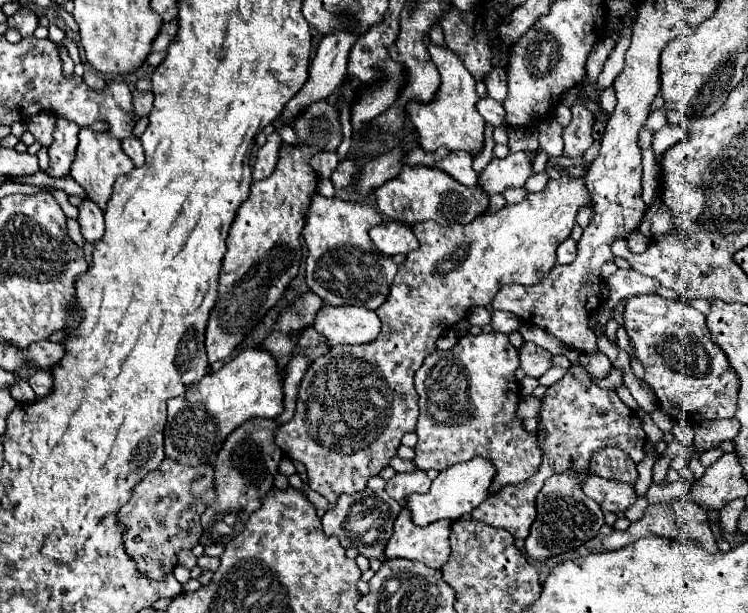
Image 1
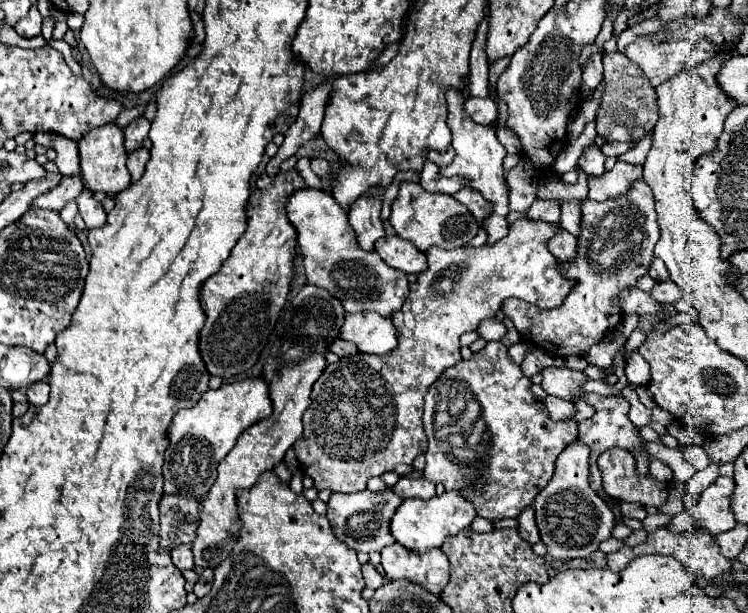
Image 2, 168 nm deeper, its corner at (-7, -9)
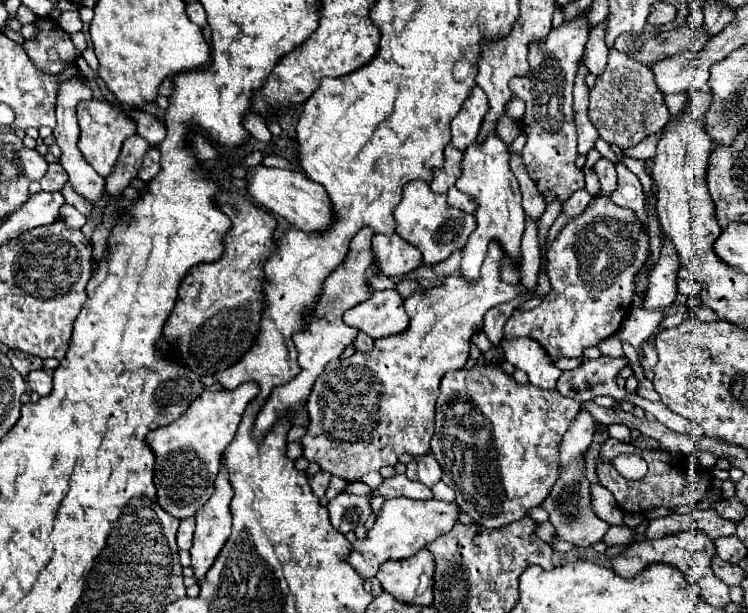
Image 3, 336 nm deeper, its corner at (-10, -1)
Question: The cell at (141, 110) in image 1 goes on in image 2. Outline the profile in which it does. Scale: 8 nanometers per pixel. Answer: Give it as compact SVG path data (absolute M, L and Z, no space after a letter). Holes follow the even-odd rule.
M139 116L139 118L135 118L135 120L125 128L125 148L127 148L129 152L141 148L141 142L147 138L149 124L151 124L151 122L149 122L145 116Z

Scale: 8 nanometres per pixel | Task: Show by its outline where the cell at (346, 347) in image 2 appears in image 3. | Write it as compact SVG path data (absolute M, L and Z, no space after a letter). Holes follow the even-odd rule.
M358 332L358 336L356 336L356 340L354 340L352 346L354 346L356 350L360 350L360 352L368 352L368 350L374 348L374 340L372 340L368 334Z

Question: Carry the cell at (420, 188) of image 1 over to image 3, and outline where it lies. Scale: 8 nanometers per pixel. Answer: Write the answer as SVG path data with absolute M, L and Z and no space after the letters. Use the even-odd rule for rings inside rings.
M412 180L402 190L402 200L394 210L396 234L408 244L416 246L422 252L424 266L436 266L438 262L450 258L450 254L458 252L468 236L476 230L476 218L458 208L448 206L446 194L436 194L422 180Z

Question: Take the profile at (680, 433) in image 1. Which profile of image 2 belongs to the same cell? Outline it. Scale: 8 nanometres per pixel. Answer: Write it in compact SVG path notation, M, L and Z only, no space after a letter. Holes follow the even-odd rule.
M685 446L683 454L685 454L685 460L687 460L695 470L703 470L703 468L707 468L707 466L711 464L709 456L703 452L701 446Z

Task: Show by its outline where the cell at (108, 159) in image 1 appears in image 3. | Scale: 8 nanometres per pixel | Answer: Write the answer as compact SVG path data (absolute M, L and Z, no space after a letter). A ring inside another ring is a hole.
M88 100L88 102L78 104L78 124L80 124L80 142L78 142L78 146L84 154L84 158L94 166L94 170L100 176L106 178L116 166L116 158L122 150L122 142L136 134L136 122L132 118L128 118L120 108L116 108L108 102Z

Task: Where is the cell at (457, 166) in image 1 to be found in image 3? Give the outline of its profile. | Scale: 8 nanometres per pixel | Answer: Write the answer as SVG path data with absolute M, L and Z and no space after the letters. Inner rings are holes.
M446 158L446 166L434 172L434 178L432 178L432 182L430 182L430 188L432 188L434 192L446 194L446 192L448 192L448 188L450 188L450 186L454 186L454 182L458 180L458 174L460 174L458 164L456 164L456 166L452 166L452 164L448 162L448 158Z

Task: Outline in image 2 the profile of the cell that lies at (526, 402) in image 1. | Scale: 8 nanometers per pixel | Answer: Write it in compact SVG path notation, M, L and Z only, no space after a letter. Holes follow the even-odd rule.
M547 396L547 398L543 400L543 404L547 406L551 420L567 420L567 418L575 412L573 402L567 402L567 400L561 400L561 398L551 398L551 396Z

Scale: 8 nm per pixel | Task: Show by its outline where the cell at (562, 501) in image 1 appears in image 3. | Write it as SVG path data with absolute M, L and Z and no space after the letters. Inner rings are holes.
M580 410L572 422L572 426L568 428L568 432L562 438L562 446L560 446L560 478L554 484L550 496L542 502L542 506L546 508L546 512L550 514L550 522L556 528L558 538L572 542L576 546L592 546L596 542L600 542L604 538L604 534L608 532L610 524L600 520L594 512L592 512L592 504L590 504L590 482L586 480L582 468L582 454L586 452L586 448L592 442L596 430L596 422L594 418L590 418L590 414L586 414L586 410Z

